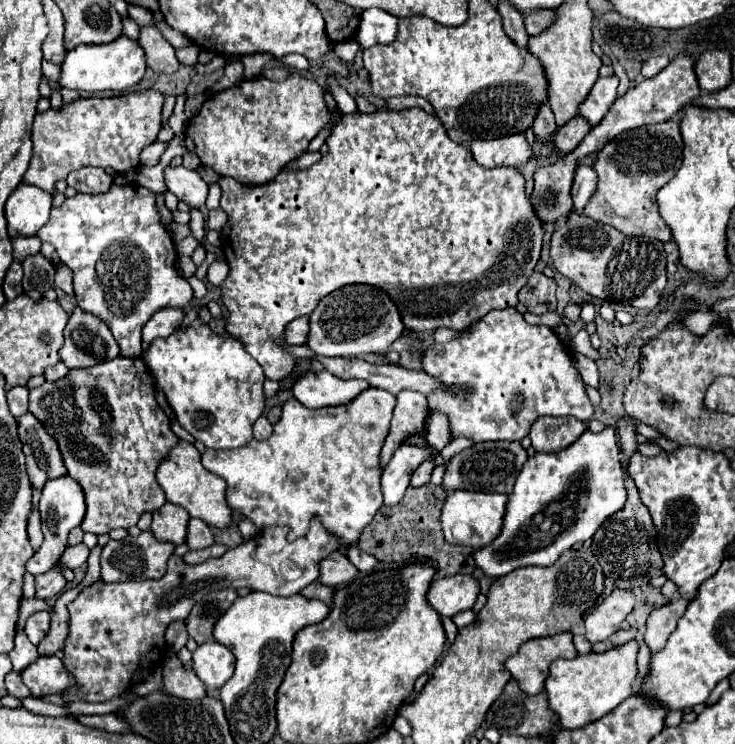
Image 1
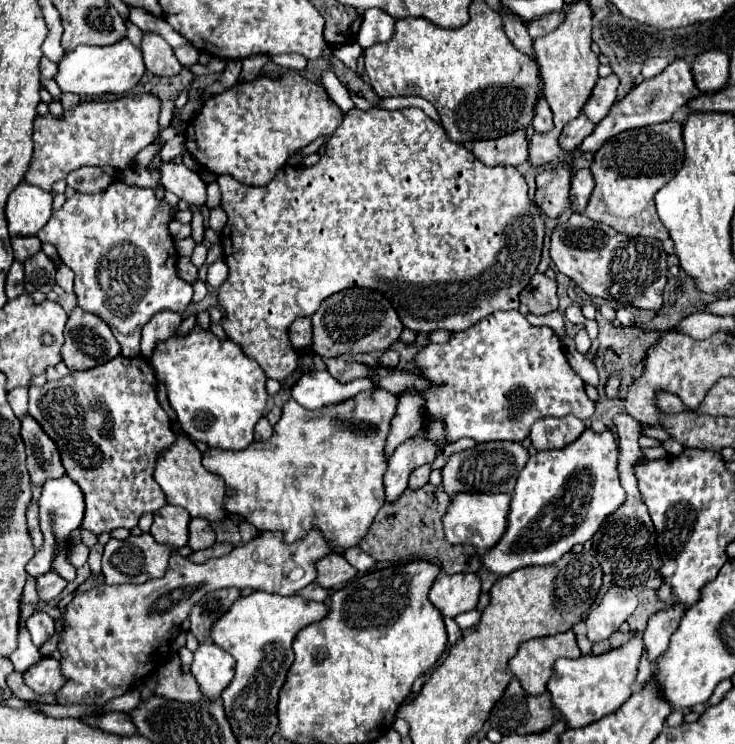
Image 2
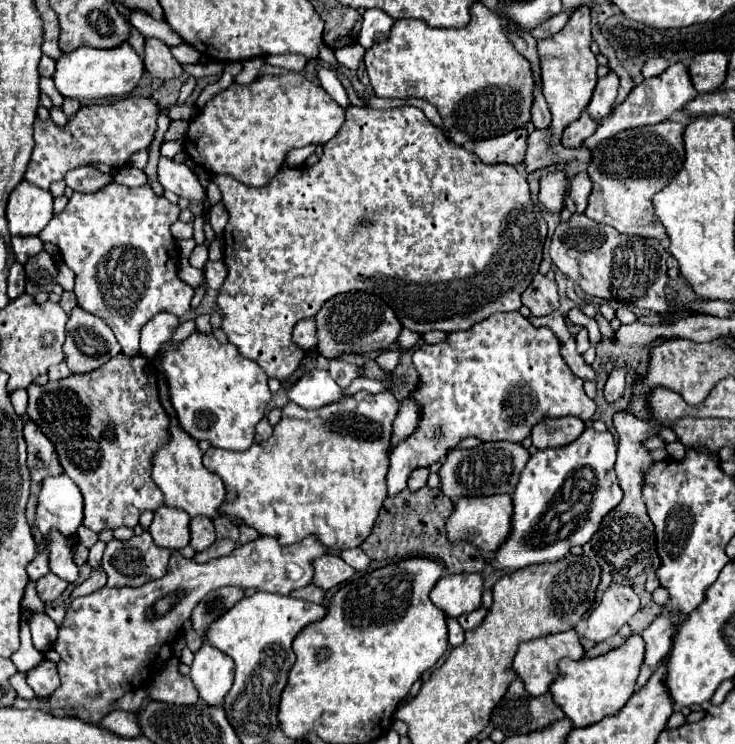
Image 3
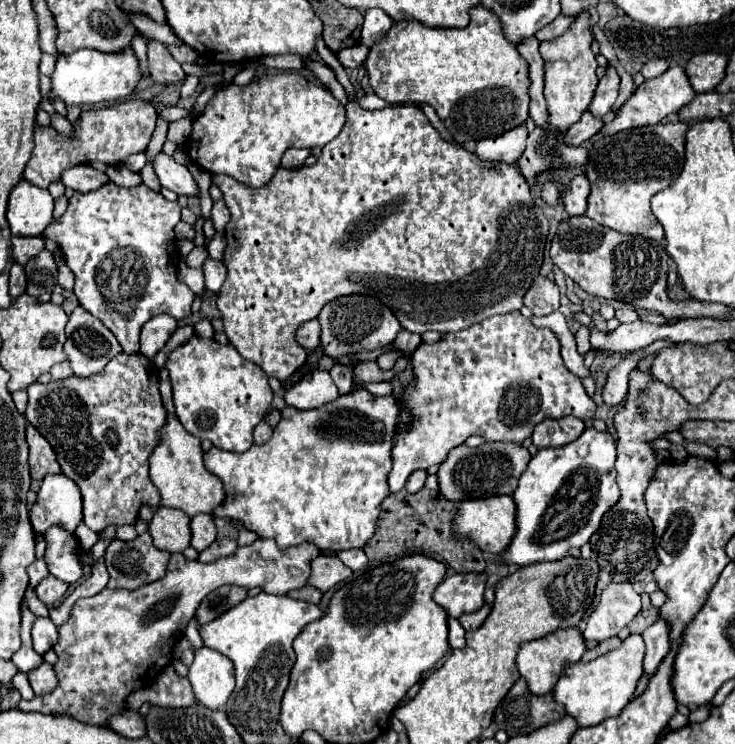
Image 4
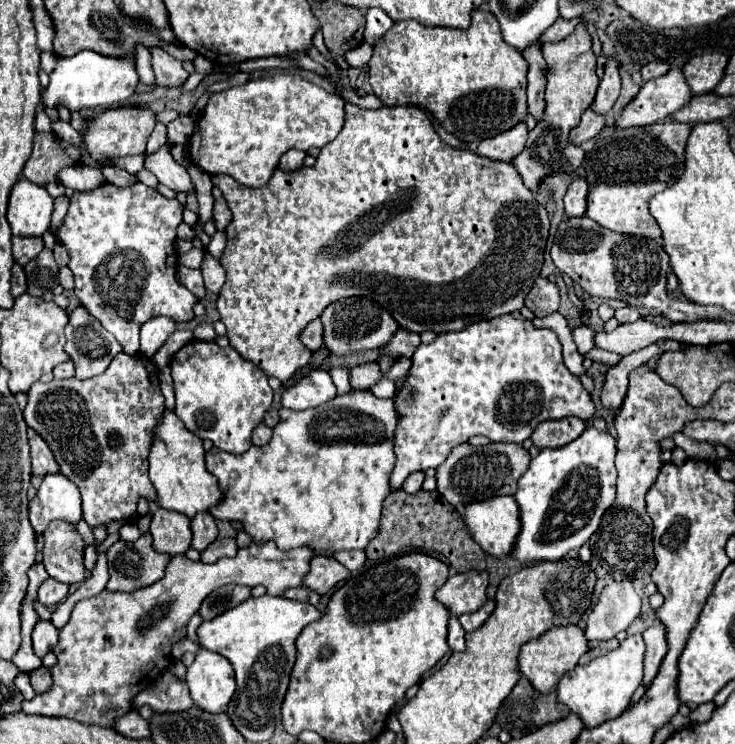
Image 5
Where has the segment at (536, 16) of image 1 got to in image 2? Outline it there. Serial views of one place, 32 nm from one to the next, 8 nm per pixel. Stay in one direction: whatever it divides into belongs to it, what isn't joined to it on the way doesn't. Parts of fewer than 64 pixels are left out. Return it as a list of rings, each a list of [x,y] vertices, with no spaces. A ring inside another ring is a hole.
[[[548,12],[548,14],[544,14],[544,16],[536,18],[536,20],[530,20],[530,22],[528,22],[528,34],[530,34],[532,38],[540,38],[540,36],[552,32],[552,28],[560,26],[560,20],[562,20],[562,18],[564,18],[564,16],[562,16],[560,12]]]

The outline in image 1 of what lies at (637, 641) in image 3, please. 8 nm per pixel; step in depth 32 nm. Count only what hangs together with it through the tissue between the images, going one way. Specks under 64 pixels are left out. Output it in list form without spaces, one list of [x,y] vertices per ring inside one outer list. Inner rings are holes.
[[[632,640],[624,646],[606,650],[604,654],[588,652],[578,654],[572,660],[558,658],[550,664],[548,680],[544,682],[544,692],[548,696],[548,708],[556,712],[562,728],[582,728],[592,720],[600,720],[604,714],[612,712],[616,704],[632,696],[632,682],[638,674],[636,670],[638,642]]]

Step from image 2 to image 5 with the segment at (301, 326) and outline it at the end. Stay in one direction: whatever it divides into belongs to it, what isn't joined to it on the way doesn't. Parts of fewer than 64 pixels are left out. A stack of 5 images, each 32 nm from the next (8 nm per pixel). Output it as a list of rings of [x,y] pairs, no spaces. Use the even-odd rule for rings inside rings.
[[[312,320],[302,332],[300,332],[300,342],[308,348],[308,350],[318,350],[322,346],[322,324],[320,320]]]

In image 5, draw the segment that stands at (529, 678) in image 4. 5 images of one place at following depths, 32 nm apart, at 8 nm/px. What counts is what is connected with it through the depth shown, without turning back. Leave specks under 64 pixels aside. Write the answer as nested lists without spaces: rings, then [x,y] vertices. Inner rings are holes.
[[[560,626],[560,628],[552,628],[548,630],[544,636],[526,642],[520,648],[520,656],[518,656],[518,666],[524,678],[528,678],[528,682],[532,684],[532,688],[540,694],[548,694],[550,690],[556,688],[560,676],[564,676],[566,670],[574,668],[580,660],[580,656],[588,652],[588,640],[584,636],[584,630],[580,626]]]

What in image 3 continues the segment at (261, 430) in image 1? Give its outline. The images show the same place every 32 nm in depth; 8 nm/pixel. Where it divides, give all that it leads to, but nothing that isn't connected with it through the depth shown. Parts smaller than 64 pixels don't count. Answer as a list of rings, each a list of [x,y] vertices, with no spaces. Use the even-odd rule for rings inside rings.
[[[262,418],[258,424],[256,424],[256,442],[264,442],[264,440],[268,440],[272,436],[272,426],[268,424],[268,420],[266,418]]]

